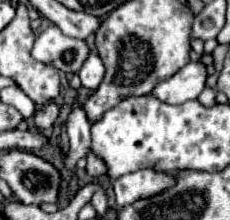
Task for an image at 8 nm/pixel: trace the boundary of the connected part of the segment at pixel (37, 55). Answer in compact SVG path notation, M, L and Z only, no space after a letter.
M46 27L32 47L32 57L64 73L78 73L88 57L86 41L64 35L58 27Z

